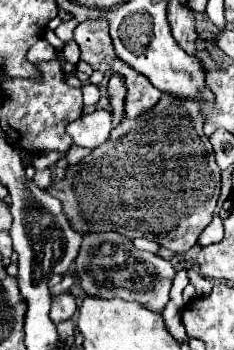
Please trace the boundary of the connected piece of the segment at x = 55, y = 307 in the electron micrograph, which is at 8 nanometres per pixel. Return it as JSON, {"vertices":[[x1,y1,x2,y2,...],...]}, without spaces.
{"vertices":[[62,293,58,297,52,299,52,309,50,309,50,319,54,323,60,323,60,321,66,321,66,319,72,319,74,313,76,313,76,299,72,293]]}

